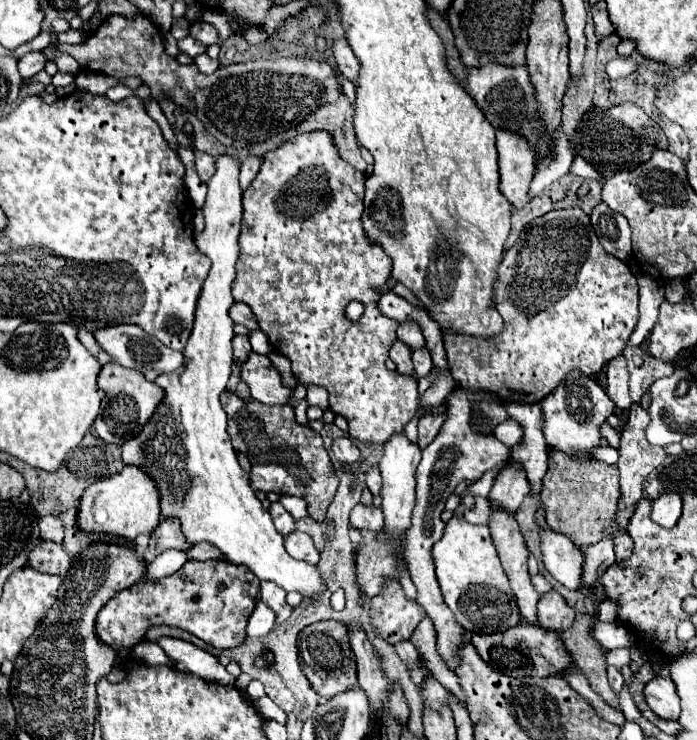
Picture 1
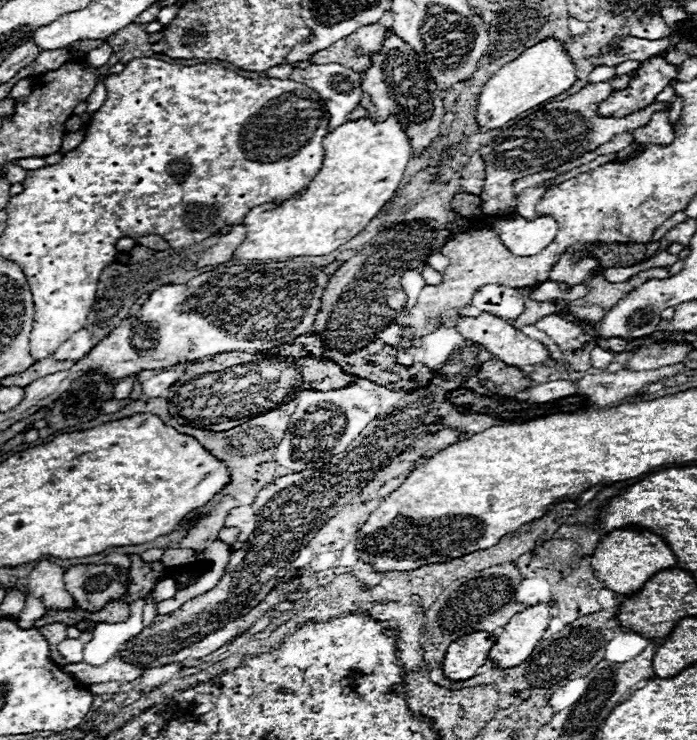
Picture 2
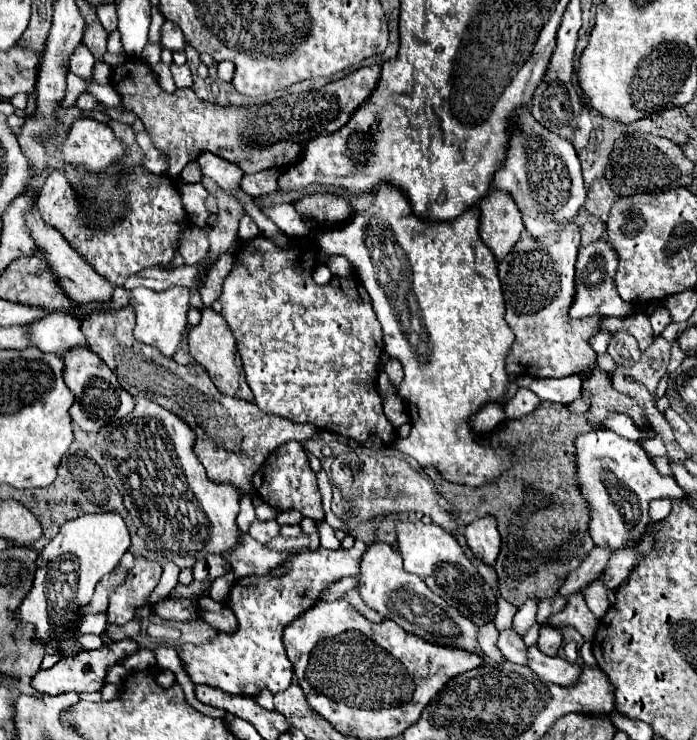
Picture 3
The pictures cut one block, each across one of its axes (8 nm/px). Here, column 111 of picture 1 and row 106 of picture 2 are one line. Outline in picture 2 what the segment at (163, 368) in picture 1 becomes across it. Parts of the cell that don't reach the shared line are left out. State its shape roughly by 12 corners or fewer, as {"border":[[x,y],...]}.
{"border":[[340,64],[296,68],[290,78],[312,86],[344,124],[362,98],[362,74]]}

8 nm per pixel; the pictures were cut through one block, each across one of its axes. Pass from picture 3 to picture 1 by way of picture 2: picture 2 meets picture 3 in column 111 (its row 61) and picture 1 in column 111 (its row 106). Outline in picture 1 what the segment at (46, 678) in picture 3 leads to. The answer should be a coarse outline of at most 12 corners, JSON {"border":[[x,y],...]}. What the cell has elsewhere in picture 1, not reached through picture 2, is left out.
{"border":[[188,560],[120,590],[96,632],[118,654],[156,624],[236,648],[258,600],[246,566]]}

